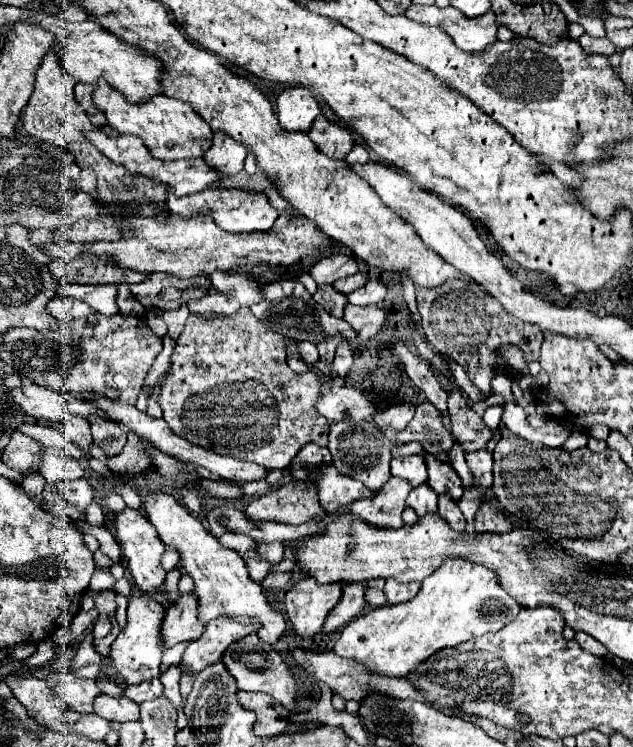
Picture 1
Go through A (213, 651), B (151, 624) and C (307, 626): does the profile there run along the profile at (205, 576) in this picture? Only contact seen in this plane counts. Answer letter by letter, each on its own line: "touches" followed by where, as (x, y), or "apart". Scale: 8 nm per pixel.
A: touches (236, 620)
B: apart
C: touches (285, 615)

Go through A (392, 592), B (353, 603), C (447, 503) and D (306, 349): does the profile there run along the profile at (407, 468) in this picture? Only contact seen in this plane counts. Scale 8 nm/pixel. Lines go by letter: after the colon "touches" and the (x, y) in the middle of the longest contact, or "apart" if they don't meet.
A: apart
B: apart
C: apart
D: apart

